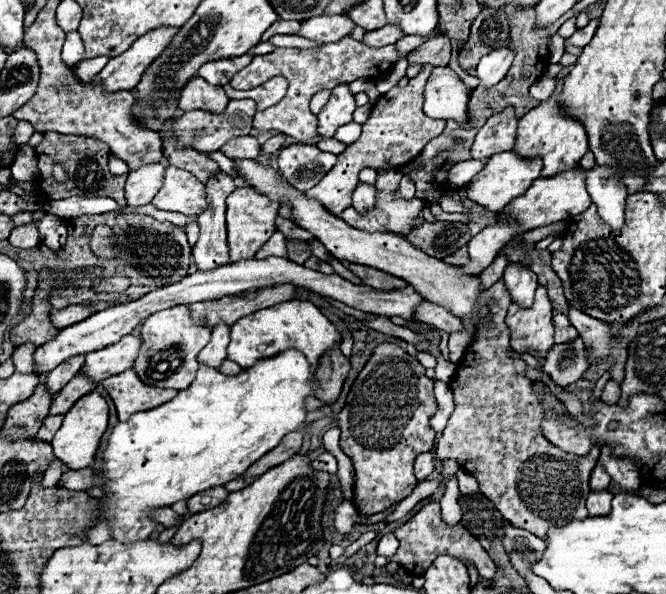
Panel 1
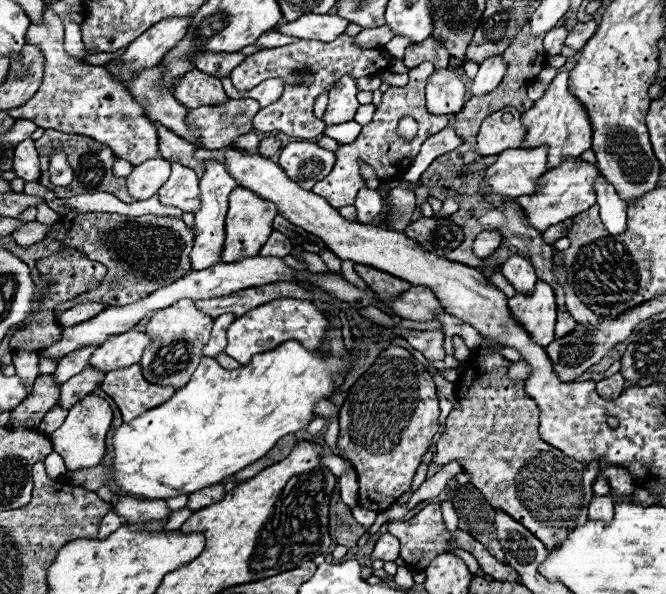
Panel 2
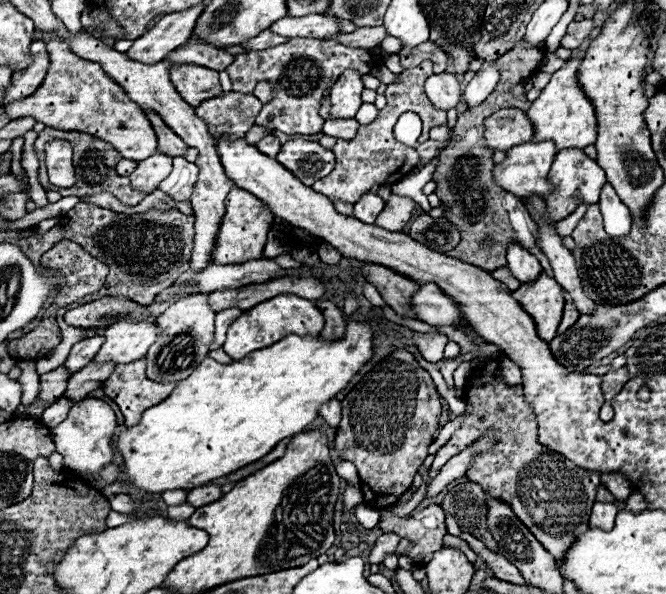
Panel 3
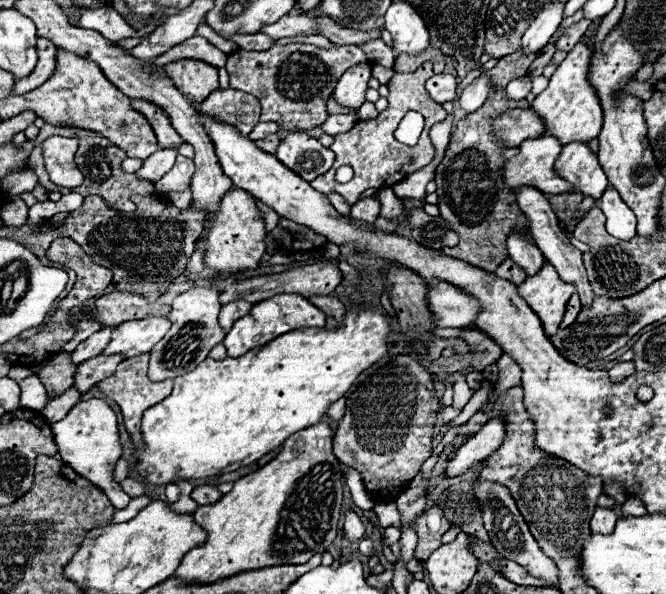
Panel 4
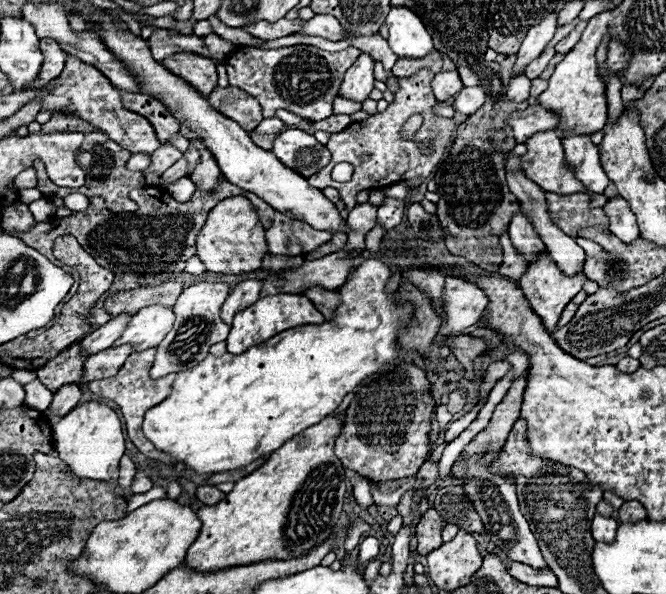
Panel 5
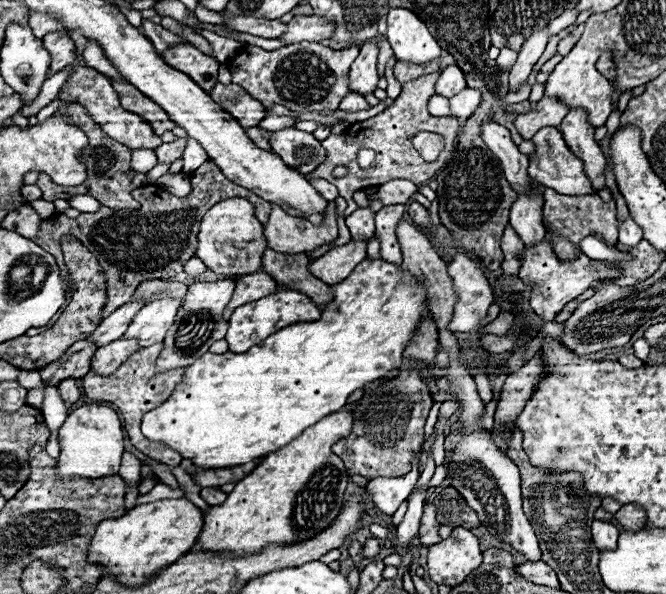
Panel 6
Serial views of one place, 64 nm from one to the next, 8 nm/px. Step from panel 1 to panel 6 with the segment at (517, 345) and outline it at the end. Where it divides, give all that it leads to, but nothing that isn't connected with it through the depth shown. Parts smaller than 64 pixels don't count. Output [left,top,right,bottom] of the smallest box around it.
[518,238,616,322]

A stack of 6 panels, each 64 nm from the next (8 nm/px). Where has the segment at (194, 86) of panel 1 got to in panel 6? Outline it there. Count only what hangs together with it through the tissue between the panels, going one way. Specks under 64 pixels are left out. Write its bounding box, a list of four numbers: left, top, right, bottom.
[162,44,218,92]

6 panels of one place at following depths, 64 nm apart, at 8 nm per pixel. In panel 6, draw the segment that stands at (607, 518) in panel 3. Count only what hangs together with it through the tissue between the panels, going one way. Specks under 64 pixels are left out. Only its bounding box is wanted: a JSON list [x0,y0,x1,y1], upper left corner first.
[592,520,618,550]

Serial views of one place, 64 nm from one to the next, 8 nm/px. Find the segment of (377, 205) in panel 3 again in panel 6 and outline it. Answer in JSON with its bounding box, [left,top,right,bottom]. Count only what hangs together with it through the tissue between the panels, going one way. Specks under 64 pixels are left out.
[346,208,374,242]

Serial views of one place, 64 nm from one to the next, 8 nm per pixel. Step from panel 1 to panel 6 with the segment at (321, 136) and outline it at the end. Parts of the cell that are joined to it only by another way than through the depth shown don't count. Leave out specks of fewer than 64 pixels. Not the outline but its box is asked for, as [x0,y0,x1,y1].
[348,44,378,96]

